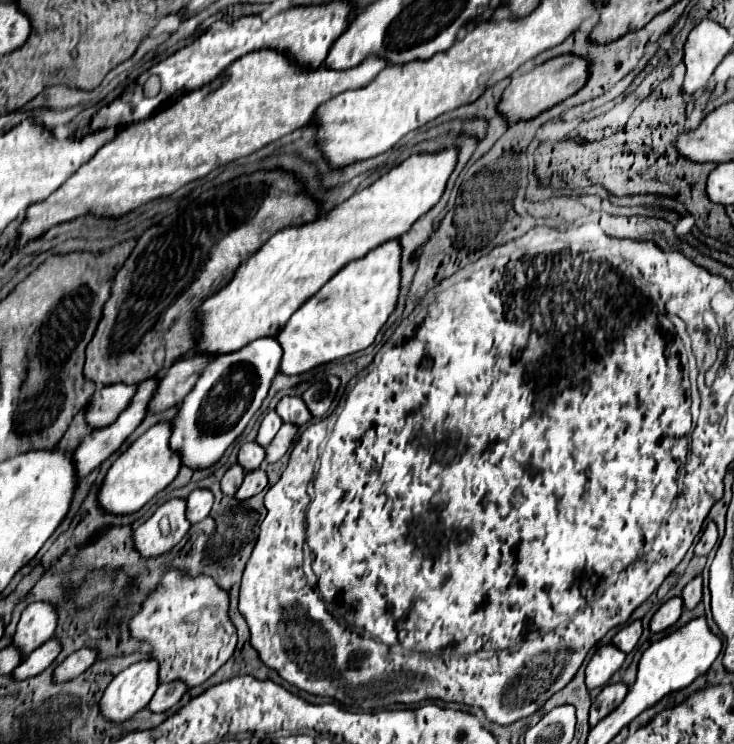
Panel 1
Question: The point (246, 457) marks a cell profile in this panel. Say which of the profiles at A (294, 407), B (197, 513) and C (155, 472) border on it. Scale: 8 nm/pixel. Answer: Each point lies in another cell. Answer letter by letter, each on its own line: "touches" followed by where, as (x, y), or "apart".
A: apart
B: apart
C: apart

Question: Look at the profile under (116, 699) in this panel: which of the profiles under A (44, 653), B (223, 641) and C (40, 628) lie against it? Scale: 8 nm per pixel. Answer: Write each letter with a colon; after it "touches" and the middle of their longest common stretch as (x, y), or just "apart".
A: apart
B: touches (157, 667)
C: apart

